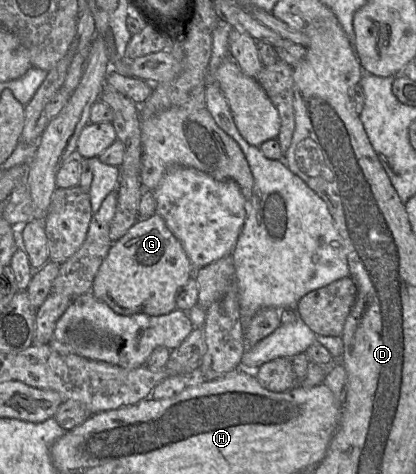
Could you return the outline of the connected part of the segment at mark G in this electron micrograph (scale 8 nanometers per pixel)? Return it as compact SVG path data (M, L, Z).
M155 214L146 220L136 221L122 238L112 244L94 278L91 291L95 298L107 304L118 315L166 315L177 308L176 295L194 273L182 245L169 231L163 219Z

